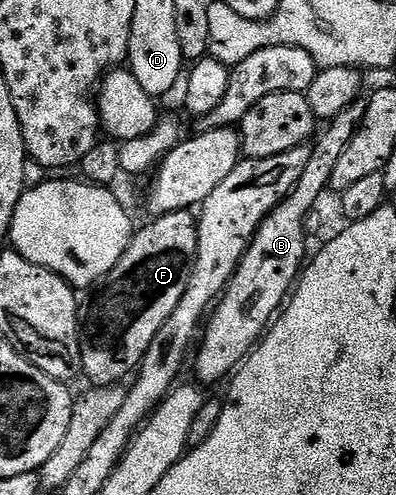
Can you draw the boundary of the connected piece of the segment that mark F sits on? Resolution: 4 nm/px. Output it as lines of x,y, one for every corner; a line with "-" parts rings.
173,211
167,215
157,216
147,227
142,227
133,232
128,249
124,253
124,257
120,257
120,261
116,261
116,265
110,272
89,288
87,299
81,300
78,309
78,340
80,341
80,357
82,358
82,375
90,378
91,384
108,387
118,385
123,382
122,378
133,376
138,370
138,366
142,364
142,359
148,353
148,345
152,345
152,341
156,341
156,333
160,333
160,329
164,329
164,321
168,321
168,317
172,317
172,309
176,309
176,305
180,305
180,297
184,297
184,289
188,289
188,281
192,277
192,269
196,265
196,253
198,252
198,220
190,211

